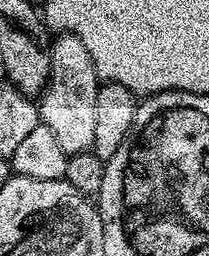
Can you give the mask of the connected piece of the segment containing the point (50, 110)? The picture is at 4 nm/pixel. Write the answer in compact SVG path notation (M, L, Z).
M64 32L55 37L55 41L48 48L50 73L45 90L39 97L40 122L52 131L60 148L67 155L76 155L88 151L94 138L94 125L97 118L97 93L101 80L96 73L92 57L82 44L81 39Z

